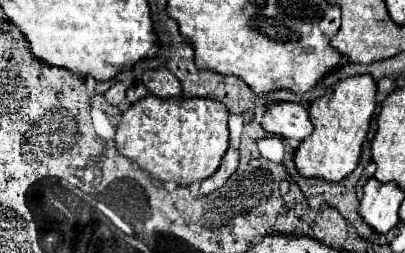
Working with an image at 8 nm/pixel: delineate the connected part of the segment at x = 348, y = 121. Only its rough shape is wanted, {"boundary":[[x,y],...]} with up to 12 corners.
{"boundary":[[352,76],[310,104],[294,152],[304,178],[340,182],[358,166],[376,82]]}

